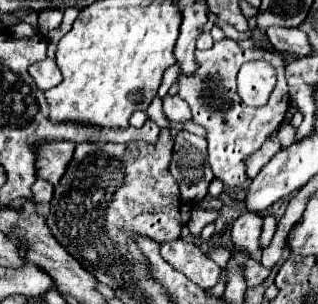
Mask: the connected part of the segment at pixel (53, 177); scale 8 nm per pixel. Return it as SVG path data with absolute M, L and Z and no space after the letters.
M49 140L49 142L41 142L41 150L37 152L37 178L43 178L51 184L57 184L61 180L61 176L65 174L65 166L69 164L71 156L73 156L75 144L71 140Z

